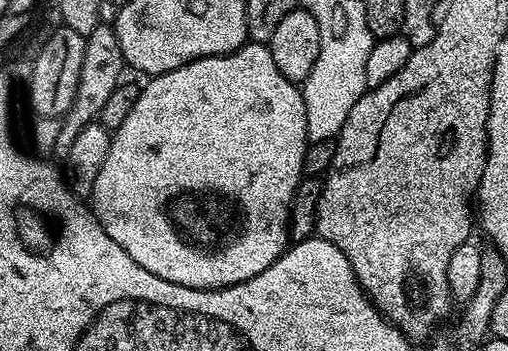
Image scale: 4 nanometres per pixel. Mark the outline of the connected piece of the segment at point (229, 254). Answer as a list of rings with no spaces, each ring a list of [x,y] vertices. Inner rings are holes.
[[[248,43],[220,57],[202,57],[168,73],[152,76],[148,81],[151,82],[140,88],[137,103],[133,103],[125,123],[121,123],[121,127],[111,133],[109,155],[105,155],[105,163],[101,163],[101,171],[97,171],[97,179],[89,194],[89,205],[95,218],[109,239],[113,239],[113,243],[117,243],[117,247],[121,247],[129,259],[169,283],[190,289],[224,289],[253,279],[253,275],[261,275],[261,271],[269,268],[288,248],[291,202],[295,199],[295,190],[300,188],[302,181],[299,180],[305,177],[303,156],[308,142],[301,139],[300,106],[291,105],[291,97],[300,96],[300,86],[281,75],[277,63],[273,63],[270,48],[263,43]]]

